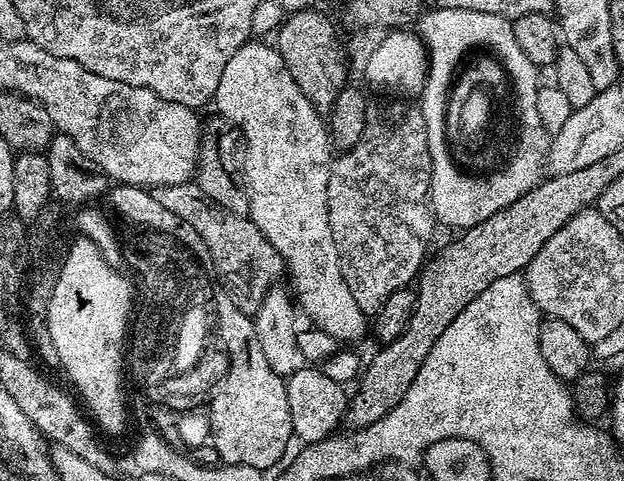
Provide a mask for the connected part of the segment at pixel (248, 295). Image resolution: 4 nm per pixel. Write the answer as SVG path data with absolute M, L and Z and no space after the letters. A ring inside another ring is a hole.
M197 184L155 186L152 193L156 196L156 200L160 200L161 206L168 208L168 212L176 212L180 220L196 228L197 235L204 240L211 254L210 265L213 273L215 275L218 273L243 303L261 302L267 290L281 279L278 277L283 277L282 257L278 255L276 248L272 248L272 244L268 244L260 228L256 228L256 224L249 216L233 214L220 208L212 199L204 196L204 192Z

